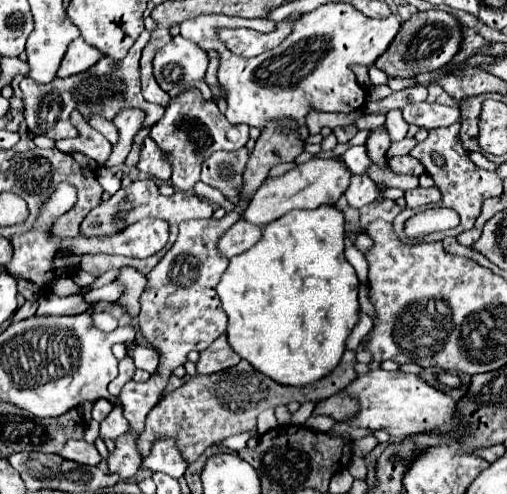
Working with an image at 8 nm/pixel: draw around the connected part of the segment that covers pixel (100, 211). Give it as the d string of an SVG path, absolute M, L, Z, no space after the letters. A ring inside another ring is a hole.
M145 178L145 180L135 180L131 182L127 188L121 188L117 194L113 194L109 200L101 202L95 210L91 210L87 214L87 218L81 224L81 232L87 236L103 236L103 234L113 234L117 232L121 226L133 224L137 220L143 218L165 218L169 220L169 232L171 232L171 240L165 244L167 248L175 242L177 238L177 226L183 220L193 220L193 218L211 218L211 204L205 198L199 198L195 194L187 194L187 192L173 192L171 196L163 196L159 194L155 180L153 178Z

